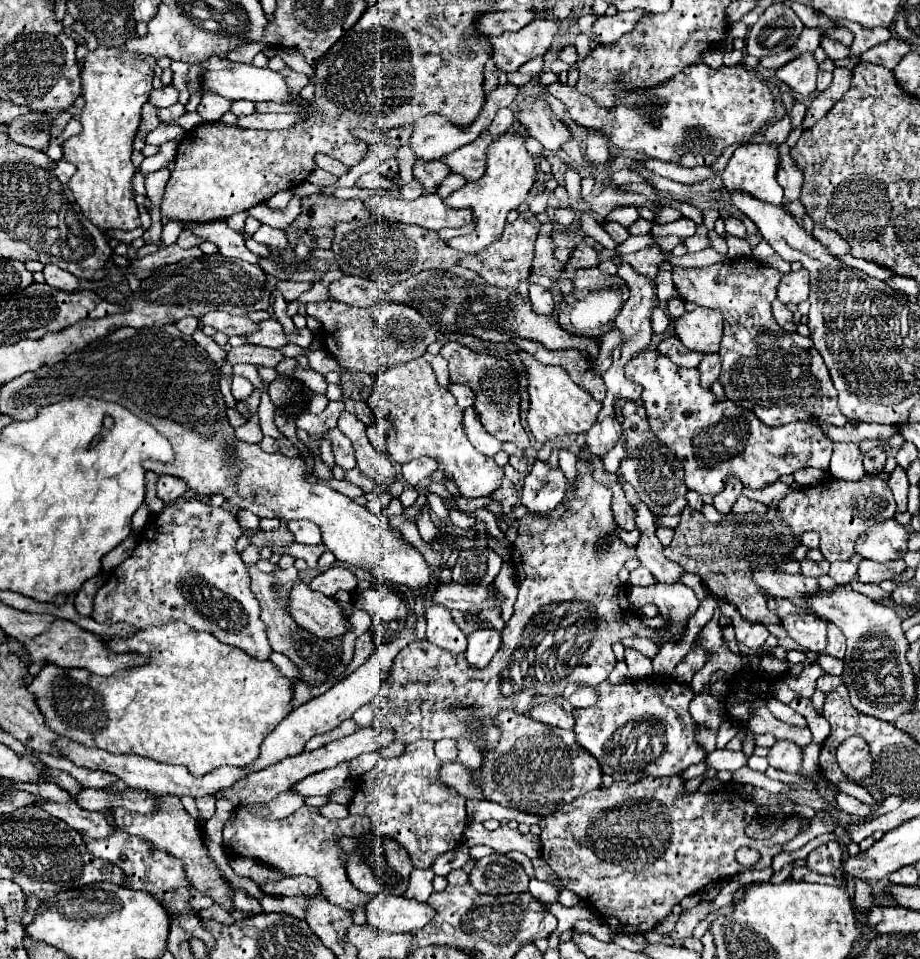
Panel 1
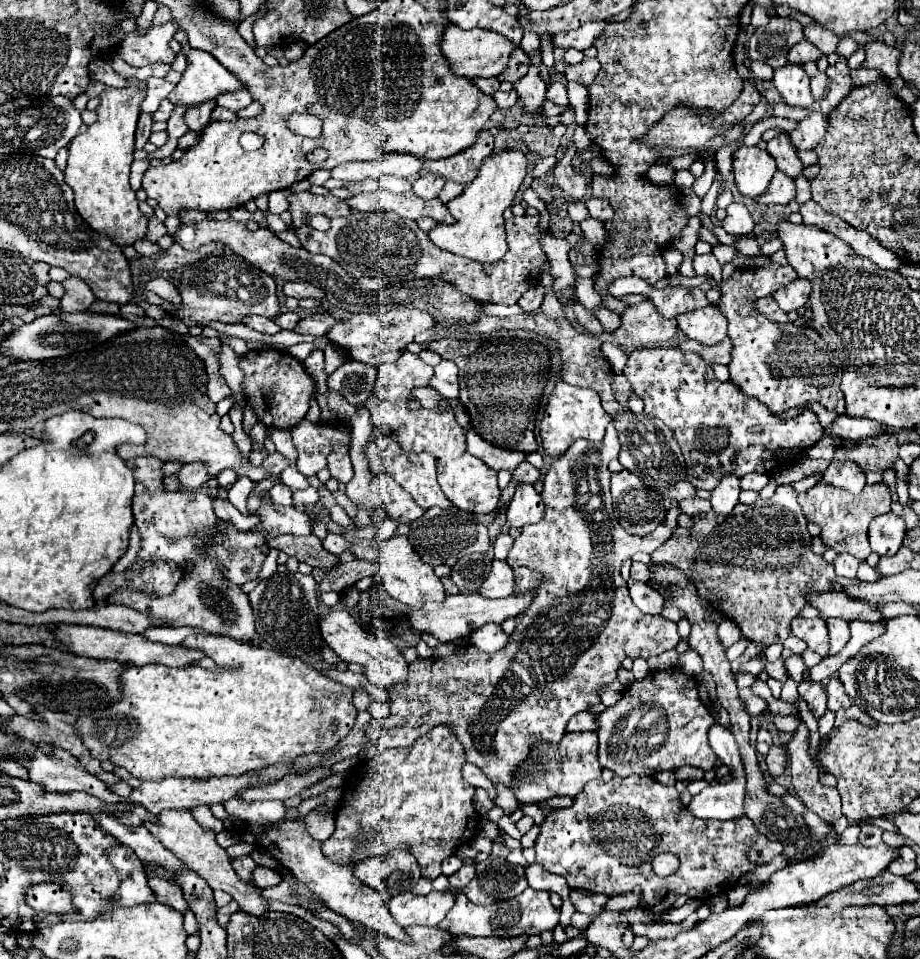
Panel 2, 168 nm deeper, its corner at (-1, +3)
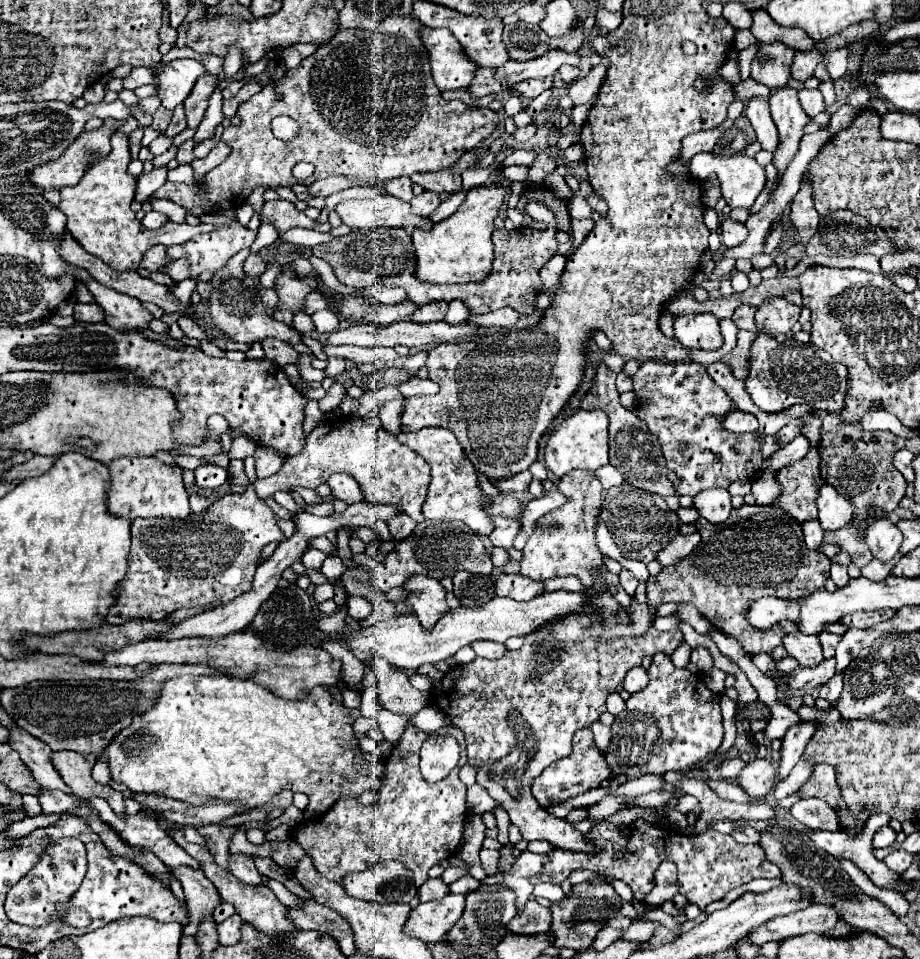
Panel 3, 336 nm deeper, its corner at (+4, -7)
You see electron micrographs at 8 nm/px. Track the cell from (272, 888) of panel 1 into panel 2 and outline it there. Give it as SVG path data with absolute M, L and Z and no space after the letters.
M257 866L257 870L253 870L253 884L259 888L269 888L275 886L277 882L281 882L281 876L265 866Z

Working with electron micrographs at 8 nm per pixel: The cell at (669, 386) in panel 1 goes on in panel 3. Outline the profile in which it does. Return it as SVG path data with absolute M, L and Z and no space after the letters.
M646 360L632 376L632 384L638 418L658 436L668 462L668 478L674 482L678 496L696 496L706 488L728 488L732 482L752 480L764 470L764 462L800 436L802 430L798 418L770 436L760 432L736 434L722 428L724 418L736 410L736 404L696 362Z

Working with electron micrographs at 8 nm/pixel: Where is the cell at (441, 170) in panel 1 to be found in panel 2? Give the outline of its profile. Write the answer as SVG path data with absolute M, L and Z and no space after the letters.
M421 174L421 178L417 182L413 182L413 192L419 196L419 198L425 198L425 200L433 200L439 196L441 188L445 186L445 180L435 176L435 174Z

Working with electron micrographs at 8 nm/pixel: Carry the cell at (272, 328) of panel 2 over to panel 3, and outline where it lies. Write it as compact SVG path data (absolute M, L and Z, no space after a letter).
M264 338L260 344L262 344L268 360L272 360L280 366L294 364L298 360L298 352L288 342L282 342L282 340L276 340L276 338Z

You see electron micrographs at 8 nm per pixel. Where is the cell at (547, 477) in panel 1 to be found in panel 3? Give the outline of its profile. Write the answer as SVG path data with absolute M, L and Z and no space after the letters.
M496 516L494 518L494 532L490 534L490 542L494 546L500 546L500 548L510 548L516 534L520 532L520 516L516 518L506 518L506 516Z

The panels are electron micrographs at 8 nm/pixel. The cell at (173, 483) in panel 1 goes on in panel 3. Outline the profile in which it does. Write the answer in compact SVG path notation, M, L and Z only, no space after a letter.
M208 464L208 466L198 466L194 470L194 476L198 488L218 488L228 480L228 470L216 464Z

